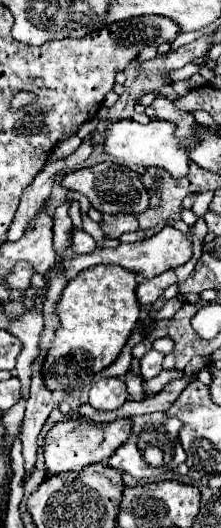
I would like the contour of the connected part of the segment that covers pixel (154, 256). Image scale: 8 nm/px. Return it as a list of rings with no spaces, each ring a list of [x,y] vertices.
[[[164,227],[160,233],[156,233],[148,239],[140,239],[140,241],[134,241],[134,243],[120,243],[116,249],[96,249],[88,255],[66,257],[66,259],[60,261],[60,265],[62,265],[60,273],[64,273],[66,281],[70,281],[80,271],[84,271],[88,267],[94,267],[94,265],[100,265],[100,263],[114,263],[114,265],[120,265],[120,267],[136,273],[136,275],[152,279],[152,277],[156,277],[164,271],[170,271],[170,269],[176,269],[176,267],[184,265],[186,261],[190,261],[190,257],[192,257],[192,233],[184,235],[178,229]]]

